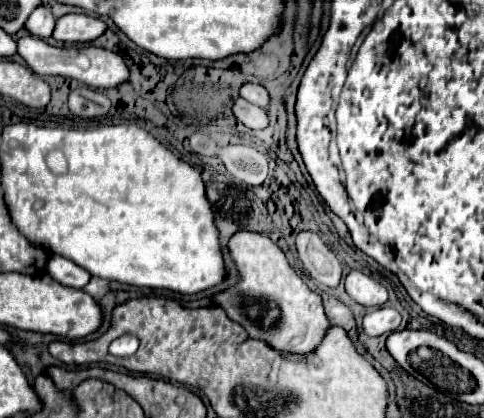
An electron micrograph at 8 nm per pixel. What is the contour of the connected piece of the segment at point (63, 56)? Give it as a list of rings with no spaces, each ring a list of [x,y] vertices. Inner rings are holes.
[[[27,35],[27,37],[21,37],[17,41],[19,45],[19,55],[27,61],[27,65],[41,77],[47,77],[47,75],[63,75],[63,77],[69,77],[69,79],[77,79],[93,89],[113,89],[113,87],[119,87],[123,85],[125,81],[129,81],[129,67],[127,63],[123,61],[123,57],[115,51],[109,51],[109,49],[99,49],[99,47],[83,47],[83,49],[59,49],[59,47],[51,47],[47,45],[43,39],[39,37],[33,37],[33,35]]]

